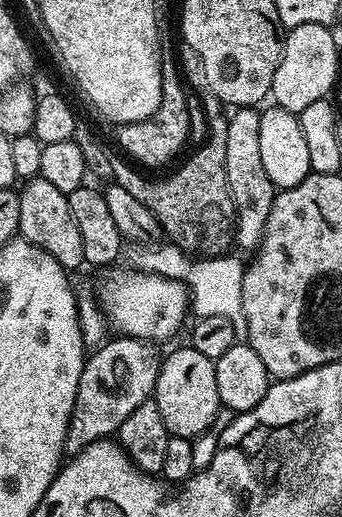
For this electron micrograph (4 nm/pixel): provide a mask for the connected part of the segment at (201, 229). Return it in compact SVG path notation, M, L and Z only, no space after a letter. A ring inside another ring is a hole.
M201 76L195 78L192 90L193 93L194 90L198 93L198 98L202 101L202 110L206 113L206 126L210 129L210 139L175 174L170 174L159 182L148 183L146 190L138 187L138 178L129 170L131 167L125 161L117 162L106 151L105 144L86 127L86 124L79 124L74 129L72 140L84 155L87 171L93 177L95 174L98 178L110 178L106 180L116 179L117 185L134 191L136 200L140 200L140 204L144 204L144 208L148 208L152 216L156 216L156 220L162 226L163 235L183 253L198 258L220 258L235 245L234 201L224 172L228 110L220 96L216 96L216 92L208 88L205 78ZM117 174L118 178L114 178Z

